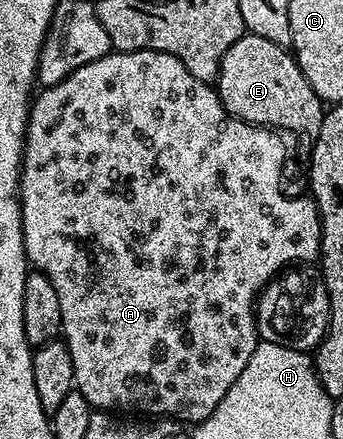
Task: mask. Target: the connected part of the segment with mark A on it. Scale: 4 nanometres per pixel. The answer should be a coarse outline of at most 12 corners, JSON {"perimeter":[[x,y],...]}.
{"perimeter":[[173,55],[32,100],[27,260],[95,411],[209,419],[320,256]]}

